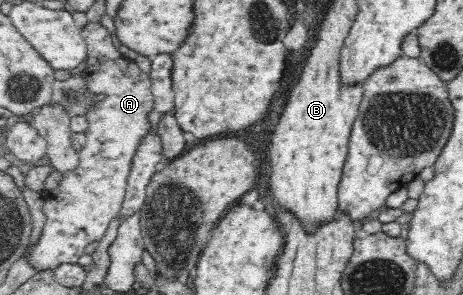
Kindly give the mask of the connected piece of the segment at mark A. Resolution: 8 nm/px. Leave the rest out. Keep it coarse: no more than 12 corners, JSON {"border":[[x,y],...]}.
{"border":[[98,23],[80,73],[80,163],[46,194],[26,249],[37,270],[78,264],[120,214],[152,133],[150,73]]}

